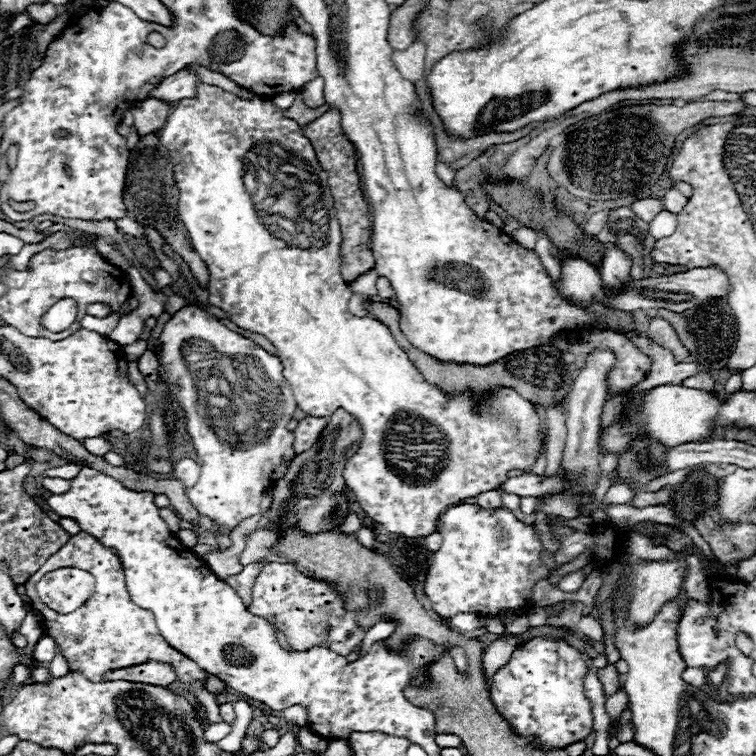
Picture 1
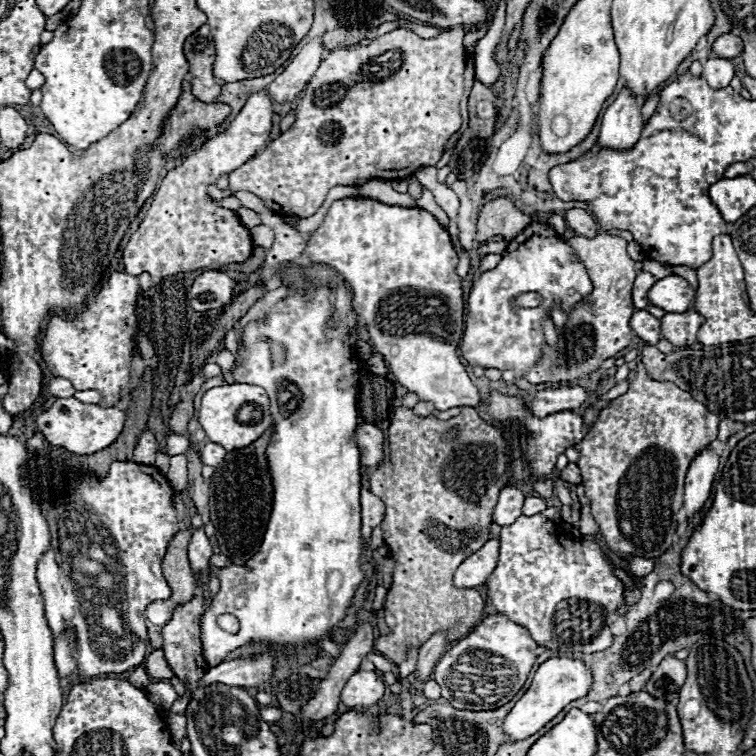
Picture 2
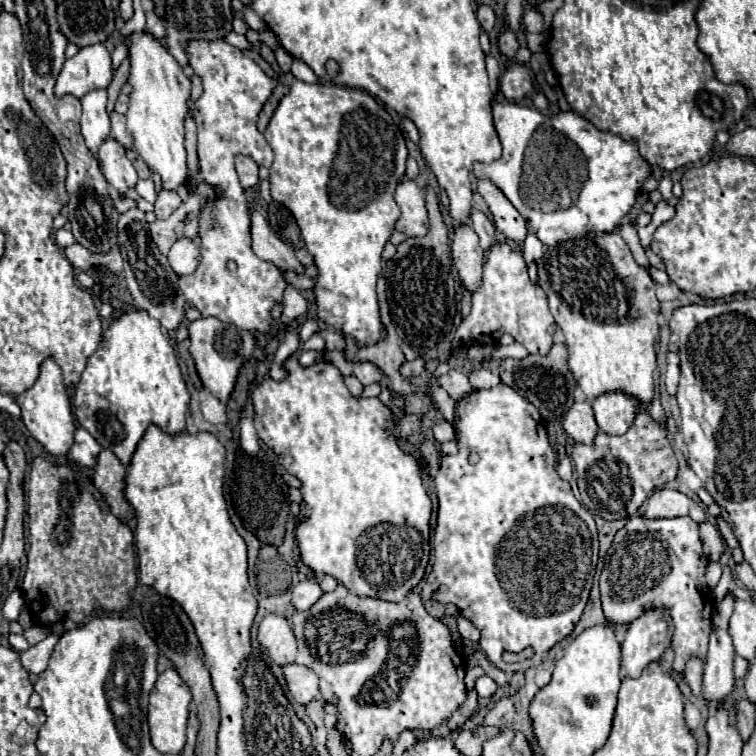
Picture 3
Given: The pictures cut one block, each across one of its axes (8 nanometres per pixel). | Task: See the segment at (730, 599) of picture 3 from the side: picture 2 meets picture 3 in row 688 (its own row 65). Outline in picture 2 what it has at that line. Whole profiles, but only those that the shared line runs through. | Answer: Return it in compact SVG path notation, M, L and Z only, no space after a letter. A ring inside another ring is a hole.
M710 58L704 62L704 72L702 76L708 80L710 88L720 90L730 86L730 80L734 78L734 66L730 60L724 58Z

